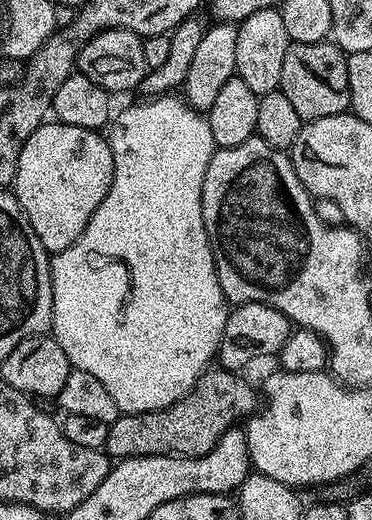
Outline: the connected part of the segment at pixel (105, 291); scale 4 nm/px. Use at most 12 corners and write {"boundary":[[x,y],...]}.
{"boundary":[[206,114],[110,124],[113,185],[50,256],[50,334],[125,415],[216,358]]}

